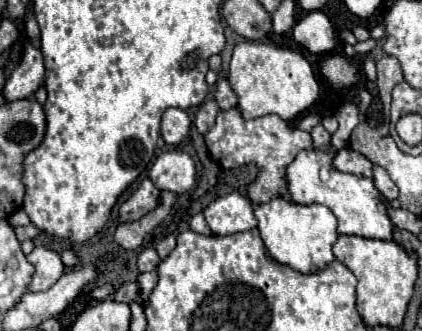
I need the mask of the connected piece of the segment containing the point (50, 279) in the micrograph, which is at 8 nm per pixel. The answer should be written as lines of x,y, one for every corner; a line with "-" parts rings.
37,246
27,256
27,260
35,266
33,280
27,286
29,292
41,292
41,290
51,288
59,280
59,276
65,272
65,266
61,262
61,256
57,252
53,252
53,250
43,248
43,246

